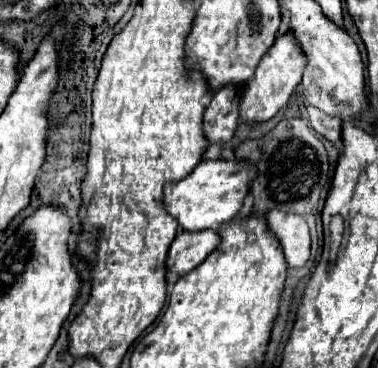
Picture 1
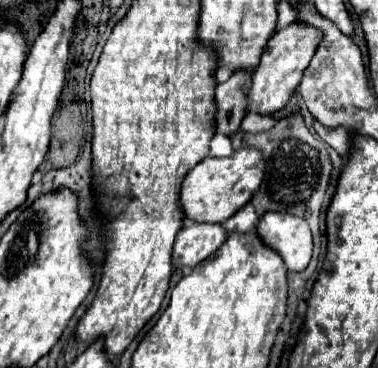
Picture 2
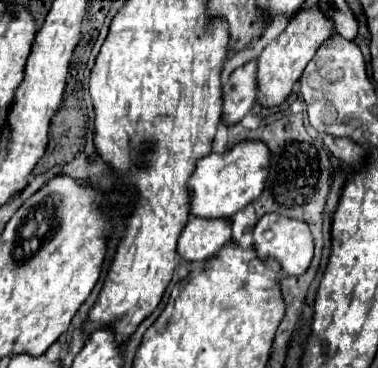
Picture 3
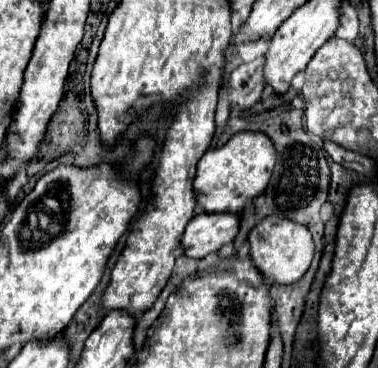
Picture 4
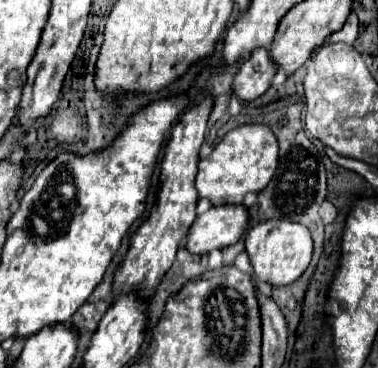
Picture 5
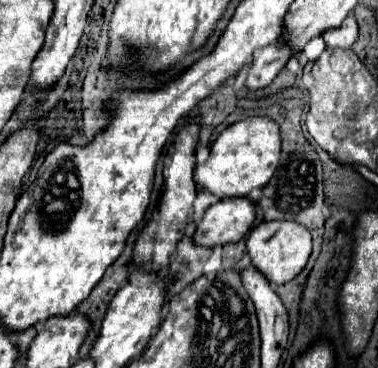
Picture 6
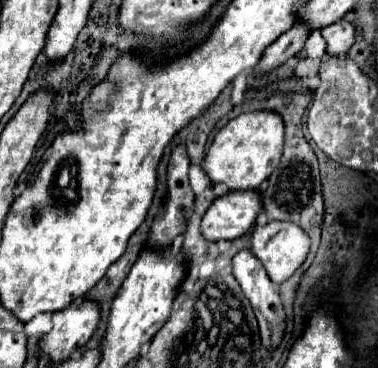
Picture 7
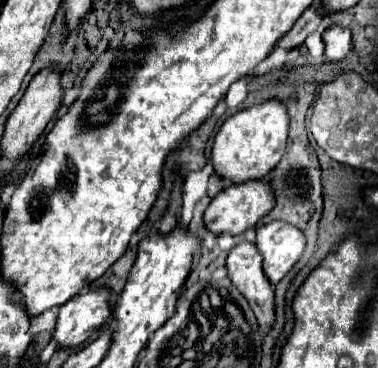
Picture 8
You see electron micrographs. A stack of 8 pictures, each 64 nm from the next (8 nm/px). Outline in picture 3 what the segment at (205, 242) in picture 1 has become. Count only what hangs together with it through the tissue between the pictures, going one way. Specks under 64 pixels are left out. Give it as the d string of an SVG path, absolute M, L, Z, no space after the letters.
M196 220L186 224L178 238L178 254L188 262L208 260L232 240L230 220Z

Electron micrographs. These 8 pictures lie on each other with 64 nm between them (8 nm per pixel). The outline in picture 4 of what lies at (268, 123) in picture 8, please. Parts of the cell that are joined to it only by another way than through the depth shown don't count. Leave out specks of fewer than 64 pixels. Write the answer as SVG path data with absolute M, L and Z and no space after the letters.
M238 132L238 134L234 134L224 146L208 150L200 158L198 172L194 178L194 192L196 192L198 204L202 204L206 212L224 212L224 210L226 212L240 212L248 198L256 198L260 192L264 192L264 188L268 186L268 180L272 176L274 162L276 162L276 148L274 148L272 140L268 140L268 136L264 136L264 132Z

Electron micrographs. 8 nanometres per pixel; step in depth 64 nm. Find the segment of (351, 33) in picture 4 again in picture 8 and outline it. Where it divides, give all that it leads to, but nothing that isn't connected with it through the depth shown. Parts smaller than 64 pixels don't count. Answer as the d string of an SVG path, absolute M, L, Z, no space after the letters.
M330 26L324 30L322 34L322 40L324 40L324 56L330 60L330 62L338 62L338 60L344 60L346 54L352 50L352 34L348 28L342 28L342 26Z

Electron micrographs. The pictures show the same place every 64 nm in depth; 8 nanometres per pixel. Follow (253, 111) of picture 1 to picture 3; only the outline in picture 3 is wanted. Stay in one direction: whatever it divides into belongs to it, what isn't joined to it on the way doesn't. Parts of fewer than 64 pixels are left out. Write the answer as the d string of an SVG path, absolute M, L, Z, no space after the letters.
M312 6L312 8L302 8L284 28L284 32L270 42L260 58L258 58L258 102L262 106L278 106L282 104L290 92L292 92L292 84L302 76L306 64L314 58L316 50L322 46L322 42L326 42L334 32L334 24L332 20L328 20L328 16L322 14L320 6Z

